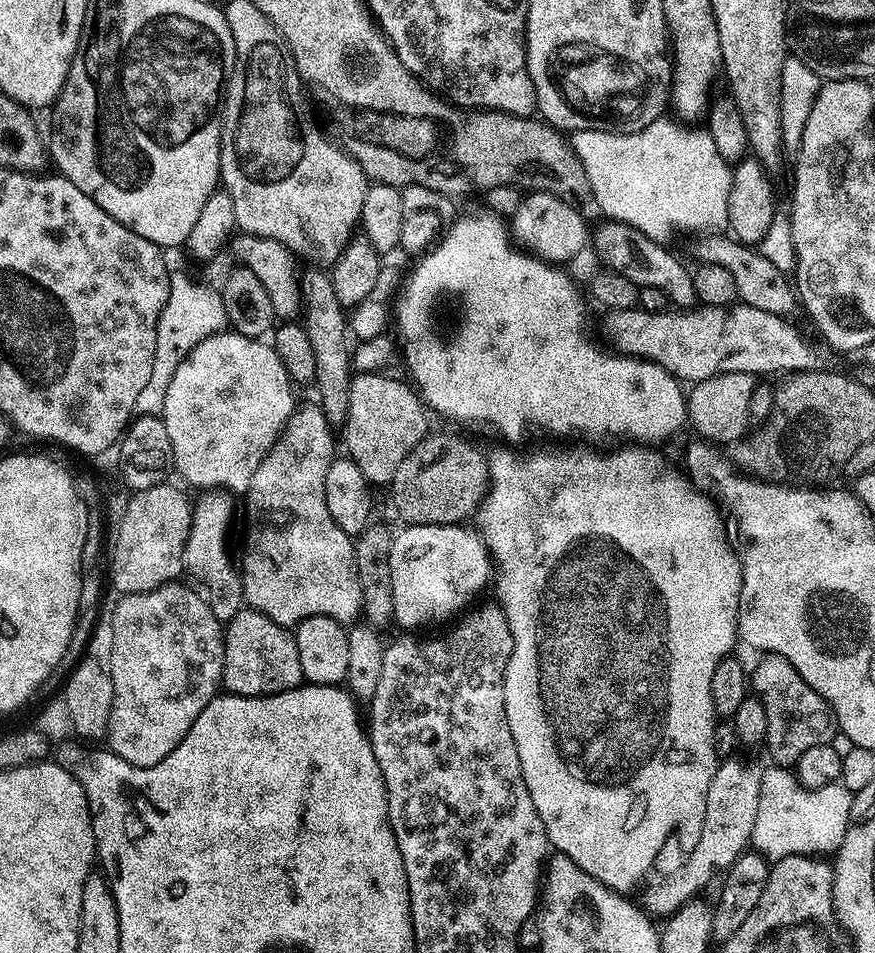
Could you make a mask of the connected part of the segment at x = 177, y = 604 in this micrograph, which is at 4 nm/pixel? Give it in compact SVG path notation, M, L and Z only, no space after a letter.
M169 582L149 592L121 595L119 597L120 601L116 604L116 609L112 612L112 657L107 657L106 663L108 673L112 676L114 698L112 699L112 709L108 715L106 741L108 740L107 747L111 752L118 754L118 758L122 758L134 766L149 768L158 762L162 762L162 758L166 758L166 754L170 754L170 750L174 750L174 746L178 746L178 742L182 742L182 738L186 738L190 726L194 726L194 718L198 718L198 714L202 714L202 710L206 710L208 703L217 696L222 688L224 678L222 621L214 618L214 610L210 610L210 606L205 602L203 595L195 587L192 587L193 589L187 588L186 585L180 583Z

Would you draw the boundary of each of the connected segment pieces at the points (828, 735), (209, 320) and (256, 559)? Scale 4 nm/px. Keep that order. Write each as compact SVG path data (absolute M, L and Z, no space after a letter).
M768 654L763 659L764 661L756 669L751 669L750 688L766 710L766 749L768 748L769 754L772 755L773 765L795 766L798 758L802 758L802 754L806 754L810 746L833 743L832 735L837 735L838 729L832 714L832 707L808 685L806 678L802 678L798 670L794 670L794 666L790 666L790 662L786 662L786 658Z
M176 271L169 275L168 285L170 294L167 295L166 306L163 307L158 320L153 369L149 381L138 394L135 415L160 416L164 410L166 389L170 386L178 366L198 342L213 336L227 325L224 298L219 289L214 290L204 284L197 284L186 273Z
M312 402L312 404L306 405L304 409L302 408L293 411L275 444L266 454L264 461L260 463L258 470L254 470L254 478L250 482L246 493L249 524L248 537L244 540L244 564L242 563L244 598L247 607L255 608L257 612L265 612L274 622L285 626L295 626L311 616L334 618L339 624L348 626L361 619L364 603L362 602L362 586L358 582L356 546L353 537L346 535L342 526L338 526L338 522L334 522L334 518L330 518L330 510L326 510L326 490L324 487L326 486L326 470L330 470L334 459L331 434L334 430L328 420L325 419L324 411L321 410L319 403Z

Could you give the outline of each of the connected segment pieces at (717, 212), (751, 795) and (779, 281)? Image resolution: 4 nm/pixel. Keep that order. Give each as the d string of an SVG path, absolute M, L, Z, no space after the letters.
M661 118L650 122L641 132L599 132L598 130L586 130L585 132L573 132L570 143L582 166L586 170L586 178L590 178L590 190L594 190L596 207L601 213L604 212L611 221L628 225L629 228L637 228L642 234L646 234L652 240L667 241L667 236L675 228L704 228L700 230L724 230L728 226L728 203L730 202L730 182L732 181L732 168L729 161L718 154L714 146L714 138L700 126L685 126L672 118Z
M728 760L719 765L716 773L710 778L710 786L706 790L706 810L702 822L702 834L698 838L698 846L694 846L687 853L688 856L680 864L677 872L669 874L665 880L652 884L644 892L642 904L653 917L667 918L687 904L697 895L699 888L707 886L716 871L727 870L732 867L735 860L749 847L754 830L754 818L758 814L758 790L760 789L760 772L757 769L747 768L740 760Z
M704 234L696 248L696 260L702 264L726 266L734 283L738 285L738 300L758 310L766 310L775 316L791 317L791 312L798 308L798 296L790 283L789 277L778 266L774 266L755 247L733 240L728 234Z

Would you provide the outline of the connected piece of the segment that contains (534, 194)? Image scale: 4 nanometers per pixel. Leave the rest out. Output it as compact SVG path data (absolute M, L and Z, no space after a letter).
M532 190L521 199L515 214L510 218L510 236L513 241L521 249L527 250L538 260L543 260L552 266L567 265L567 260L572 260L584 248L584 243L589 243L590 228L586 223L583 214L574 206L570 206L566 202L562 202L562 198L558 198L549 192Z

